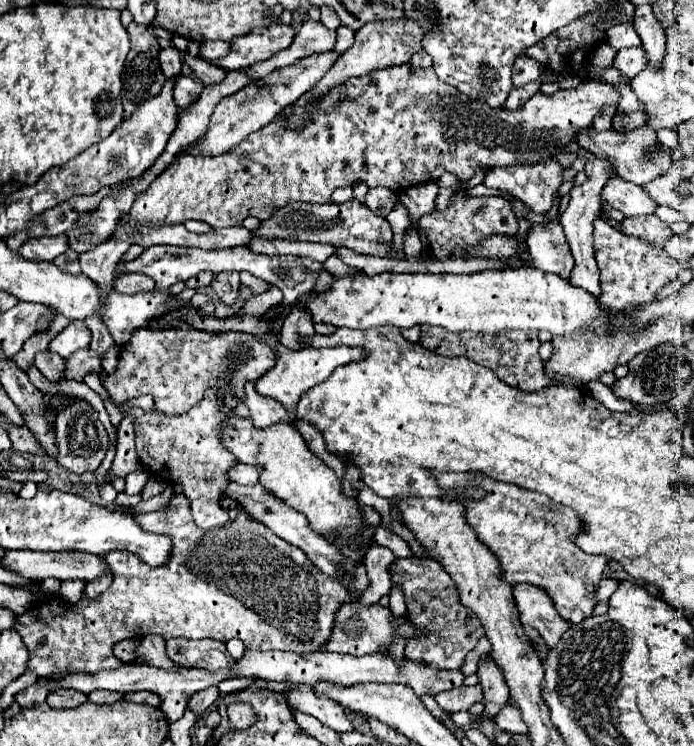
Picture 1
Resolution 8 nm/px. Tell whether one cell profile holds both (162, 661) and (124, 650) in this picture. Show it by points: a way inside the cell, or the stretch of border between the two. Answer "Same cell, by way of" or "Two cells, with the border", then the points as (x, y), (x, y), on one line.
Two cells, with the border (136, 662), (136, 651), (137, 648), (139, 648), (140, 646), (141, 638)

